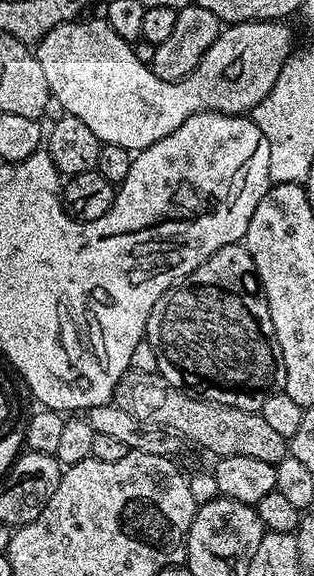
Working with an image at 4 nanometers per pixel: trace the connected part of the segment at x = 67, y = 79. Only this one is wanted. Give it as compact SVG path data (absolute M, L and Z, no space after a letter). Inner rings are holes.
M105 20L82 21L65 22L52 28L52 32L45 34L33 47L34 55L40 60L40 69L48 80L51 99L57 105L59 102L65 113L83 122L103 144L120 144L120 148L128 148L131 152L148 148L156 144L156 140L164 140L164 136L176 132L188 116L196 116L205 110L240 115L253 111L272 92L283 64L290 59L296 46L294 34L286 27L285 21L235 22L223 29L191 74L178 82L169 82L136 60L133 45L116 36Z

